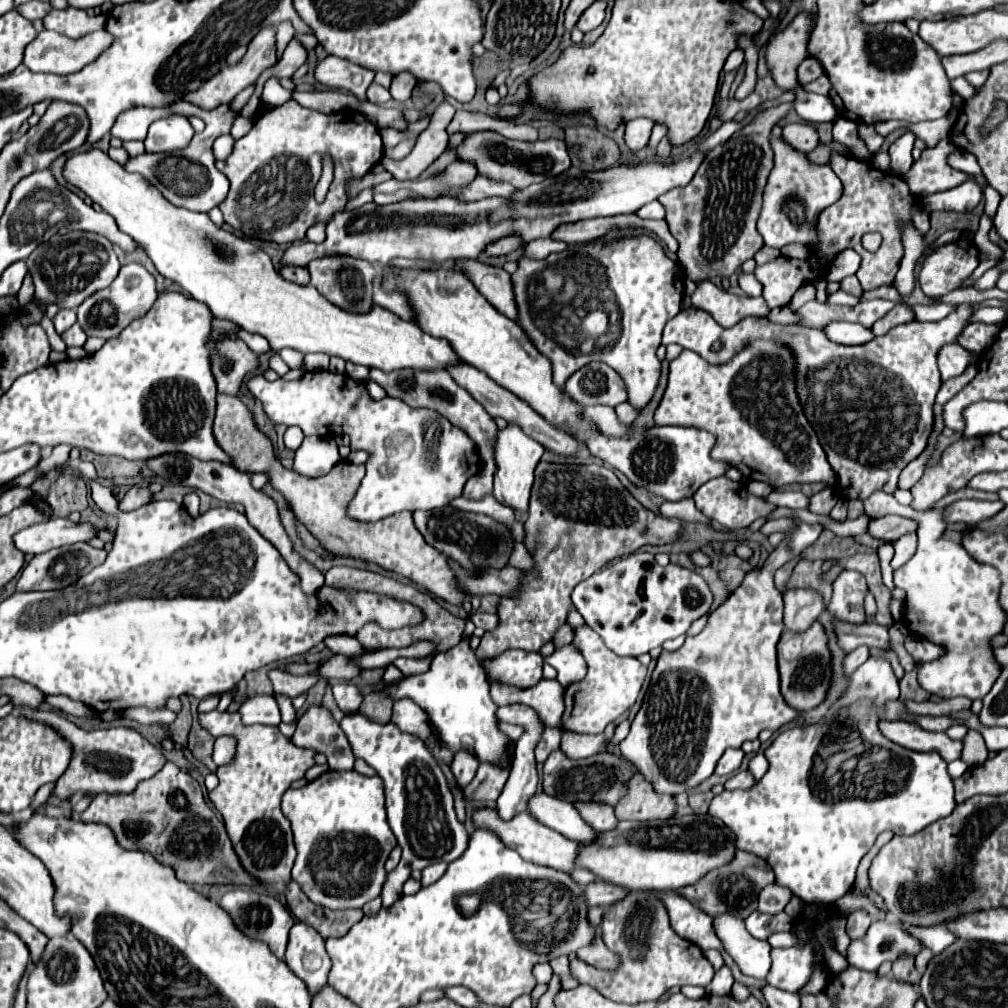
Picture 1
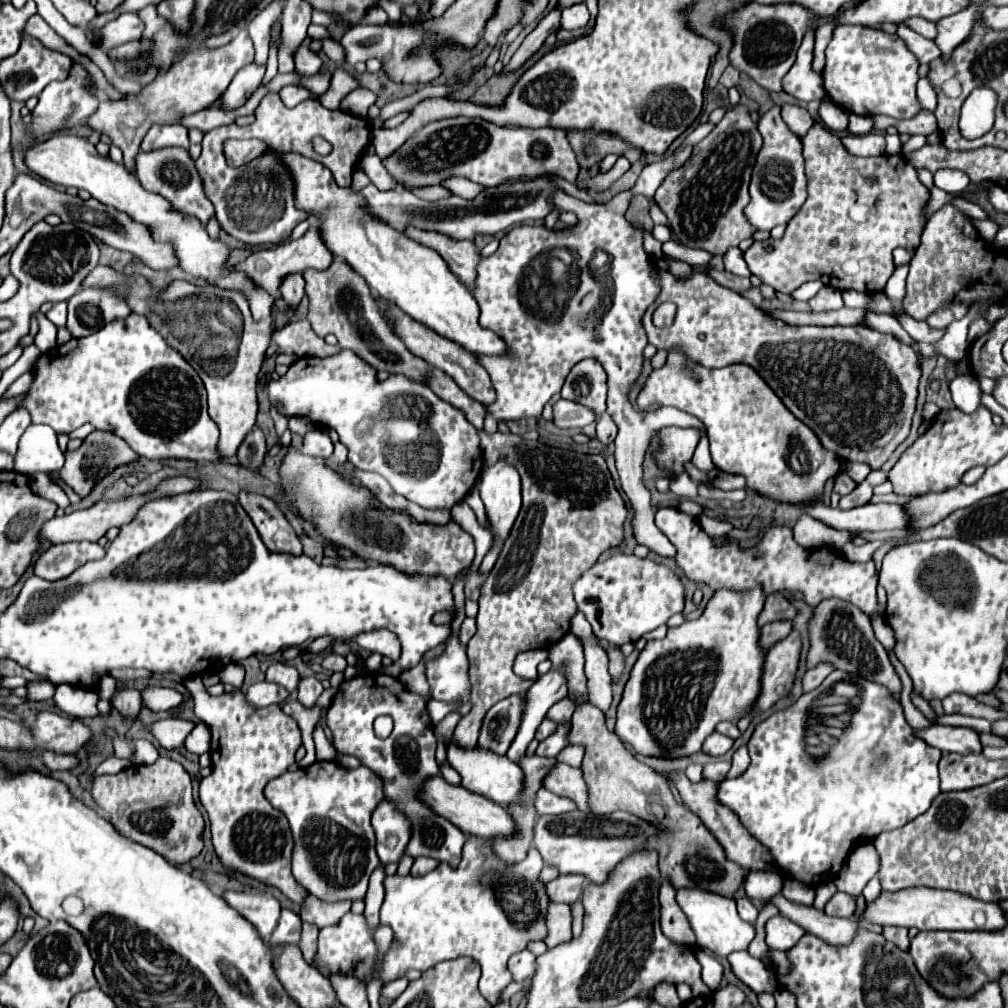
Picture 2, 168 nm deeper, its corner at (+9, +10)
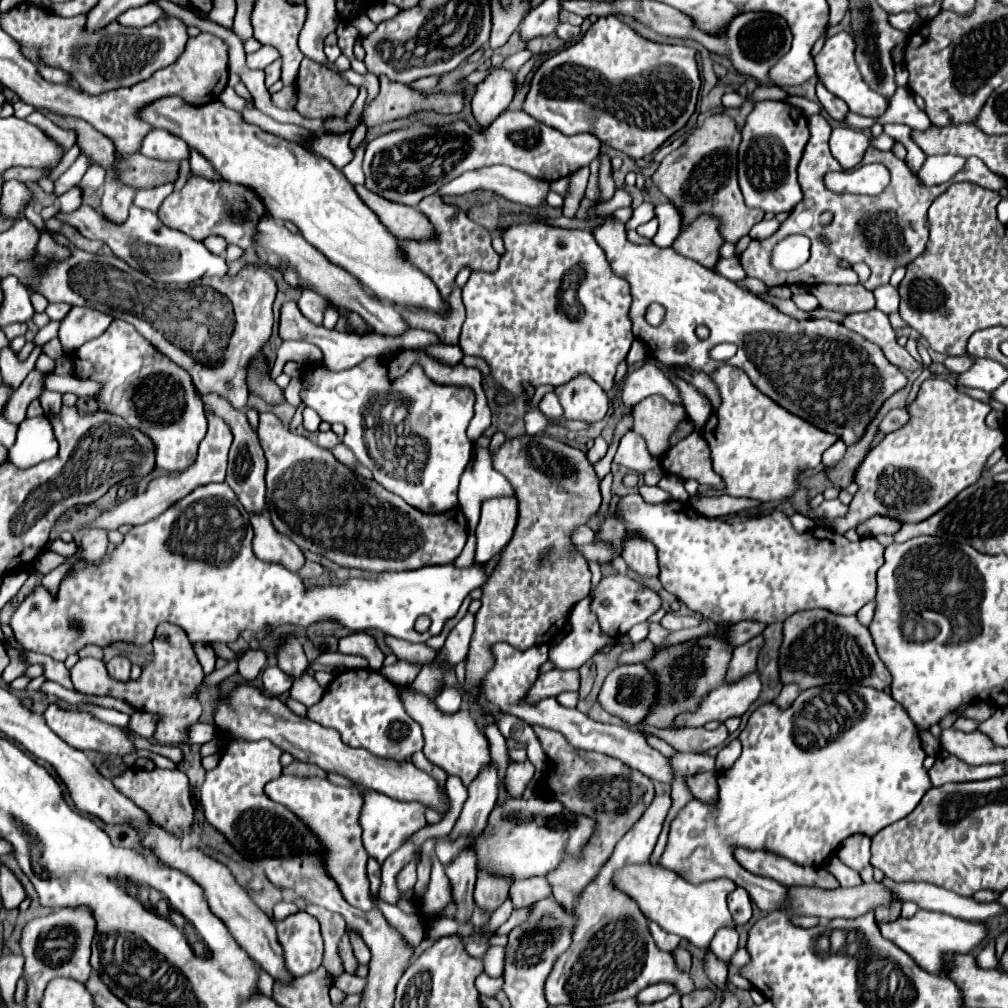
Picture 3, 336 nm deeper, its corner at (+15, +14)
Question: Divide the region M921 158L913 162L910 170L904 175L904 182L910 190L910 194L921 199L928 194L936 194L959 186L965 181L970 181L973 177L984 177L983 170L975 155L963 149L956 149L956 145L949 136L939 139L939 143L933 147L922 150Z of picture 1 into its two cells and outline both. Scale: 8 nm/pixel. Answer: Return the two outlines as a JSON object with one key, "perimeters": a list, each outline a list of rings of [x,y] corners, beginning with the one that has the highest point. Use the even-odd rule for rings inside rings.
{"perimeters":[[[[949,136],[939,139],[933,147],[922,150],[921,158],[913,162],[910,170],[904,175],[904,182],[910,194],[921,199],[928,194],[936,194],[970,181],[970,174],[952,168],[949,155],[955,151],[956,145]]],[[[955,149],[949,155],[949,164],[957,171],[970,174],[971,177],[984,177],[983,170],[977,161],[975,155],[971,152],[966,152],[963,149]]]]}

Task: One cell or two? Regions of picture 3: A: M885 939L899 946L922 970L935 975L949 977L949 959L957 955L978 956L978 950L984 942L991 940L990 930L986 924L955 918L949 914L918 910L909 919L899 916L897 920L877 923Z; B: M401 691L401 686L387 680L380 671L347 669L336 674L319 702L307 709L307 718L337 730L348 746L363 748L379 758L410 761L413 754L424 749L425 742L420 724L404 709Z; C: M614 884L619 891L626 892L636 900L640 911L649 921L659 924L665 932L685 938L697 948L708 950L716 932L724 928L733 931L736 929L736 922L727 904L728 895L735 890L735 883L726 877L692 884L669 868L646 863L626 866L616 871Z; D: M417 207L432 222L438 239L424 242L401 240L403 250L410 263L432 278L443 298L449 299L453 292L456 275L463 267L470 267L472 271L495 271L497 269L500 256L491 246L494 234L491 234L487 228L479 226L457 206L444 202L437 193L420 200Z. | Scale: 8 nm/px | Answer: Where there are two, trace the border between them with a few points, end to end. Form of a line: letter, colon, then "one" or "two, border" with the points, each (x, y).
A: one
B: one
C: one
D: one

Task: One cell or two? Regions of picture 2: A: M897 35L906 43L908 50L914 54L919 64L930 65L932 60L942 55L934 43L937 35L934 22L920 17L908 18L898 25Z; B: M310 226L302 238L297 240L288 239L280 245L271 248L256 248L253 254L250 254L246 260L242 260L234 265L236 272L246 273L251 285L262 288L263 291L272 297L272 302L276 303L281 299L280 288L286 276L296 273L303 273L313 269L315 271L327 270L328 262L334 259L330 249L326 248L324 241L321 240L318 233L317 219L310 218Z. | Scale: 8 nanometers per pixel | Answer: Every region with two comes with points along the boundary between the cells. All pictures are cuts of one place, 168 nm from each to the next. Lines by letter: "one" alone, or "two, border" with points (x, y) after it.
A: two, border (903, 22), (915, 33), (933, 39)
B: one

